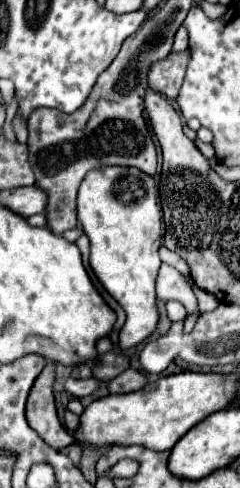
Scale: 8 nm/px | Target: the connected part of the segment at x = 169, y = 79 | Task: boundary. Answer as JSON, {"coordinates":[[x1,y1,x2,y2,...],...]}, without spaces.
{"coordinates":[[188,51,186,53,170,53,166,59,152,63,148,69,148,87,162,93,168,99,176,99,184,71,188,65]]}

